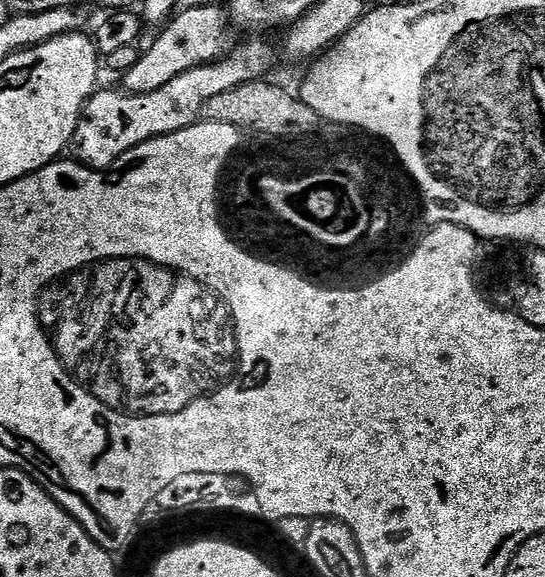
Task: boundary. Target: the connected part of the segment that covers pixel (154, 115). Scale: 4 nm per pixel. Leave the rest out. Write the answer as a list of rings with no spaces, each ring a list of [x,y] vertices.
[[[246,43],[243,47],[235,46],[225,57],[217,63],[206,63],[196,69],[188,69],[188,73],[180,73],[180,77],[172,77],[168,85],[160,85],[152,93],[140,93],[131,95],[125,89],[118,91],[95,90],[90,100],[84,105],[82,116],[78,122],[78,128],[74,134],[72,144],[73,158],[81,163],[83,167],[91,167],[93,171],[109,171],[114,162],[121,155],[152,141],[156,137],[164,137],[168,133],[176,133],[180,129],[190,127],[199,122],[204,101],[217,97],[220,93],[228,93],[228,89],[236,89],[241,83],[251,83],[254,79],[263,78],[270,67],[270,51],[262,43]]]

